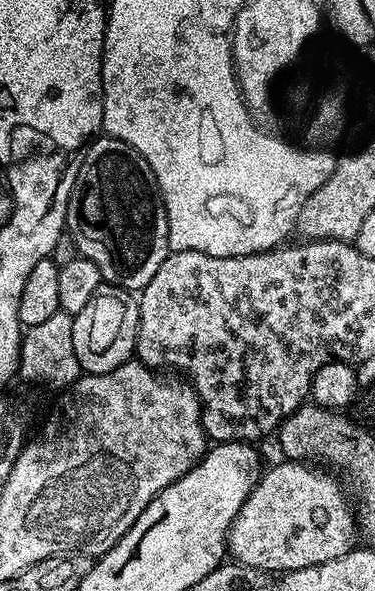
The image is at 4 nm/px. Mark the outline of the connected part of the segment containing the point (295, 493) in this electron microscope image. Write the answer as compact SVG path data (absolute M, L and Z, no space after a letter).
M281 460L278 466L268 470L269 467L258 477L256 486L239 508L229 529L227 554L232 561L241 562L256 570L284 572L327 564L327 560L335 560L354 549L356 542L353 541L358 541L359 538L355 510L346 487L341 487L332 478L332 473L313 464L292 460Z

